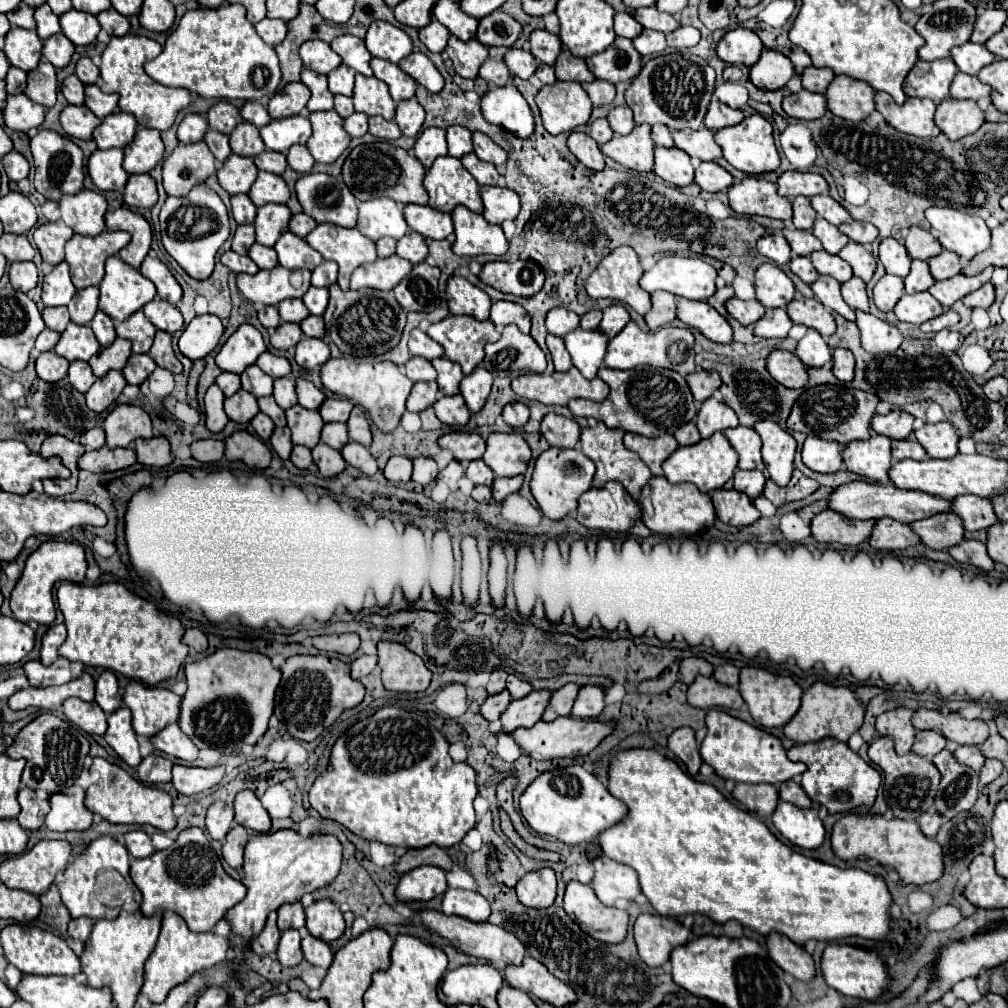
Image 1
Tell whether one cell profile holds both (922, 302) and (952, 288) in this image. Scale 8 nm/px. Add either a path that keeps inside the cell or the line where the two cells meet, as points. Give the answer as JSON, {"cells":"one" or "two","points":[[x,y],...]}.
{"cells":"two","points":[[928,291],[937,301],[939,301],[939,303],[944,307],[944,310]]}

